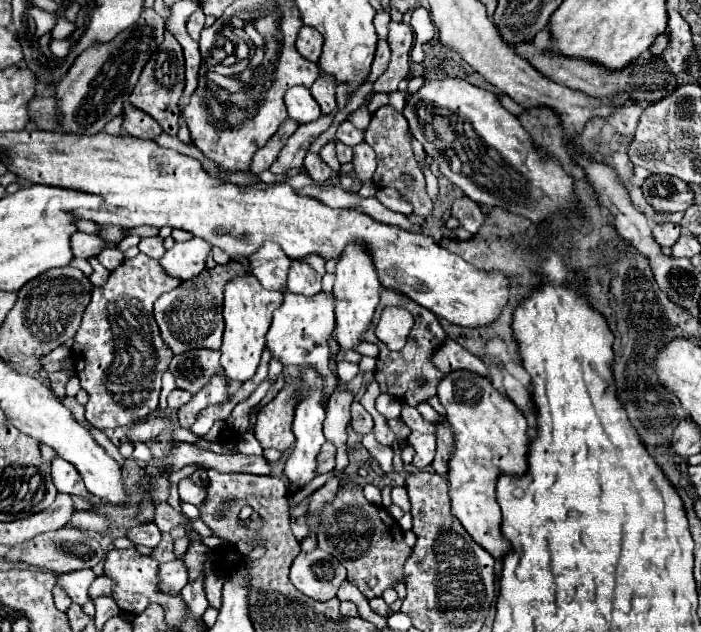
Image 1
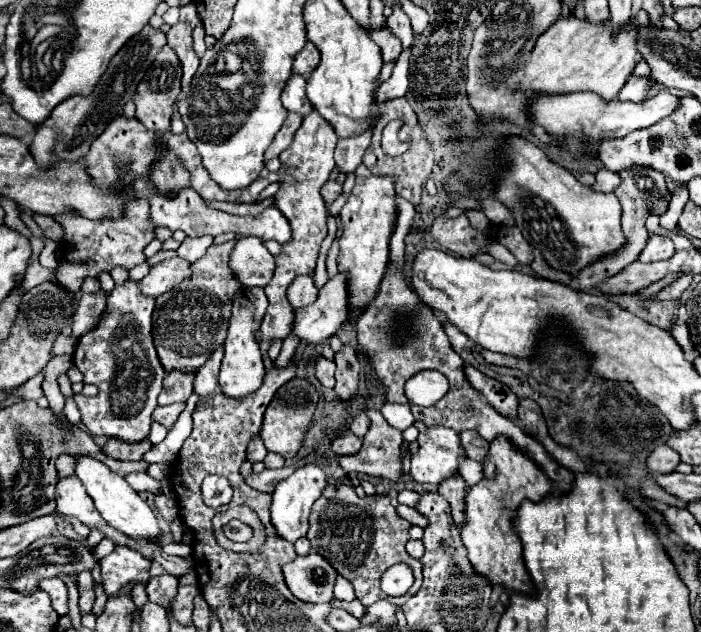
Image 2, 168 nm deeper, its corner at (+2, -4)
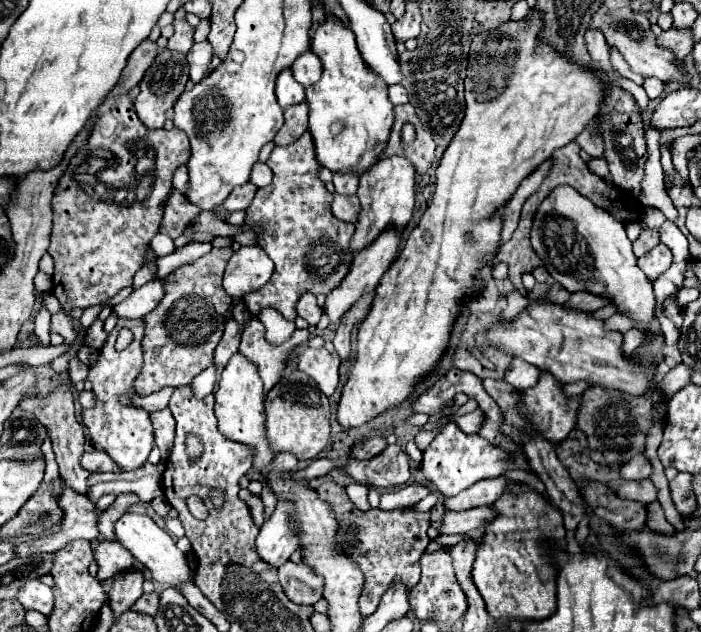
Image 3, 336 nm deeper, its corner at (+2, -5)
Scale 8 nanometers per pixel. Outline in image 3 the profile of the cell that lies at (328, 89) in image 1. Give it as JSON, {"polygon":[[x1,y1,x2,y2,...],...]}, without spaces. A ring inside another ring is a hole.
{"polygon":[[308,131,288,147,276,145,266,165,274,171,274,179,270,185,256,191,254,201,246,209,244,223,248,227,258,227,254,231,256,245,274,261,274,273,264,287,248,293,244,301,254,315,264,305,272,305,288,321,295,321,296,303,304,293,328,295,348,275,354,259,350,239,356,227,332,215,330,203,334,195,326,191,316,175,320,163,316,161,312,135]]}

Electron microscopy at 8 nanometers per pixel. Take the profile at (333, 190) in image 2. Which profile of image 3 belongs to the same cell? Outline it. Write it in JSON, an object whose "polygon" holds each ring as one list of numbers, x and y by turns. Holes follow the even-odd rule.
{"polygon":[[334,195,334,201,332,201,332,213,346,221,346,223,356,223,358,219,358,213,360,213,360,199,356,195,350,195,350,197,344,197,344,195]]}

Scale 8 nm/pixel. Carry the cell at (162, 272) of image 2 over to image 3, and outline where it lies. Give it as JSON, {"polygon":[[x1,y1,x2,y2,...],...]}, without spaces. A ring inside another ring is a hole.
{"polygon":[[152,279,144,287,134,289,122,303,112,307,112,313,124,319,142,319,160,303,162,289,164,283,160,279]]}

